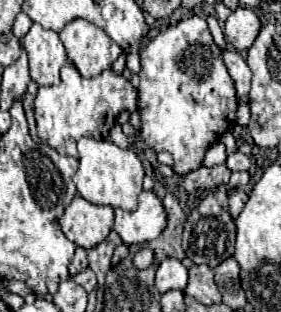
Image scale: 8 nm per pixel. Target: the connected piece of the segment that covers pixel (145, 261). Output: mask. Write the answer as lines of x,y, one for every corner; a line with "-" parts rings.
141,248
141,250
133,256
133,266
139,268
139,270
145,270
145,268
149,268
149,266
153,264
153,260
155,260
153,250
151,250
151,248

